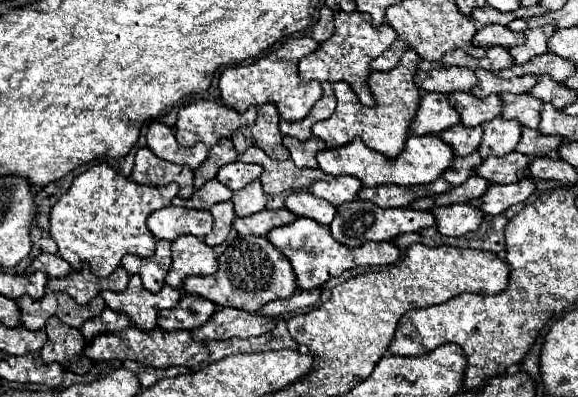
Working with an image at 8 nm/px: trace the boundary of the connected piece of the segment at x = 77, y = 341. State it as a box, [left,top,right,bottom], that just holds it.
[41,317,91,375]

